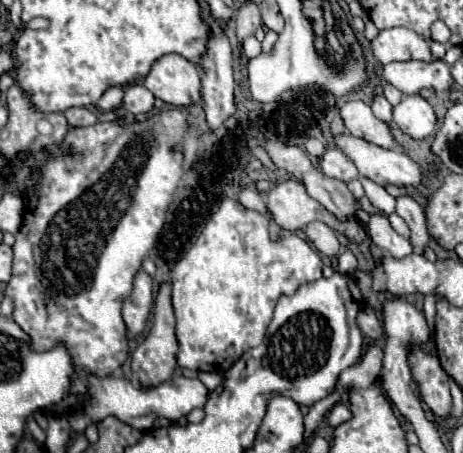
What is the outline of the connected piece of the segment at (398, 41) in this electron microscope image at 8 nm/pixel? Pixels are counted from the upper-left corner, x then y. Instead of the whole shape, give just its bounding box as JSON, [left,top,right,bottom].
[371,27,431,65]

